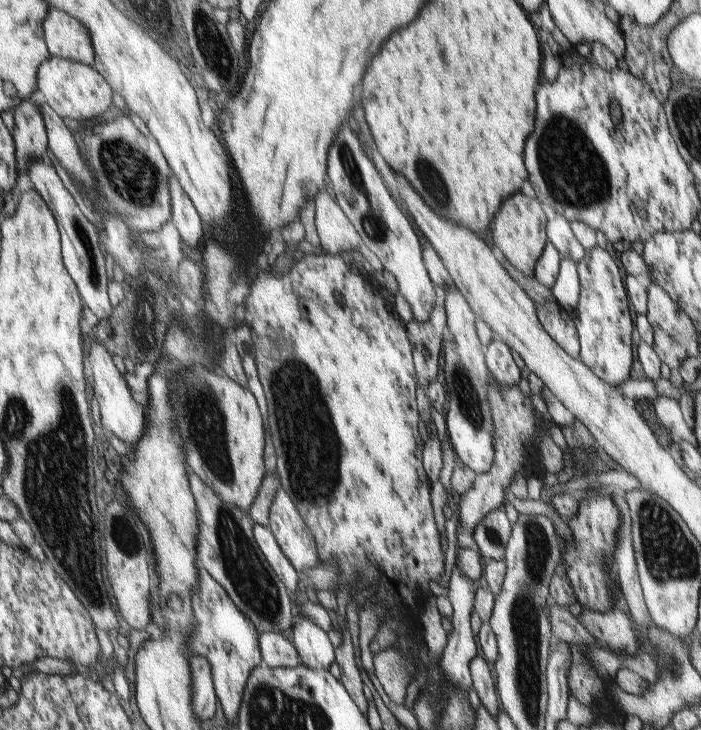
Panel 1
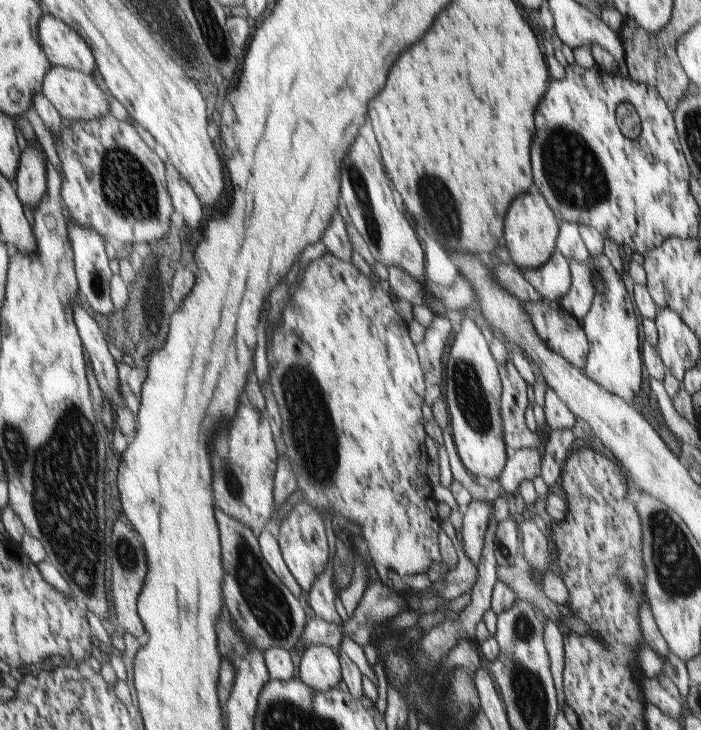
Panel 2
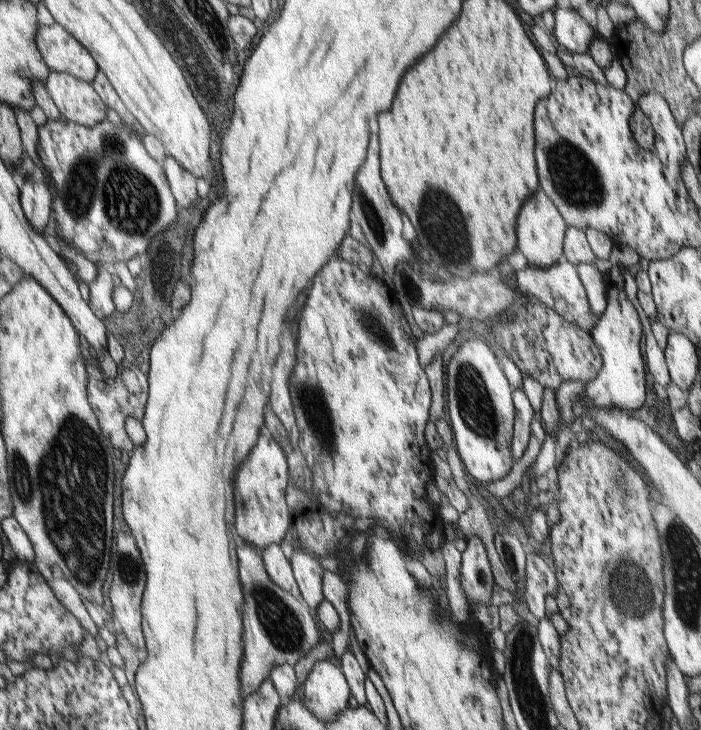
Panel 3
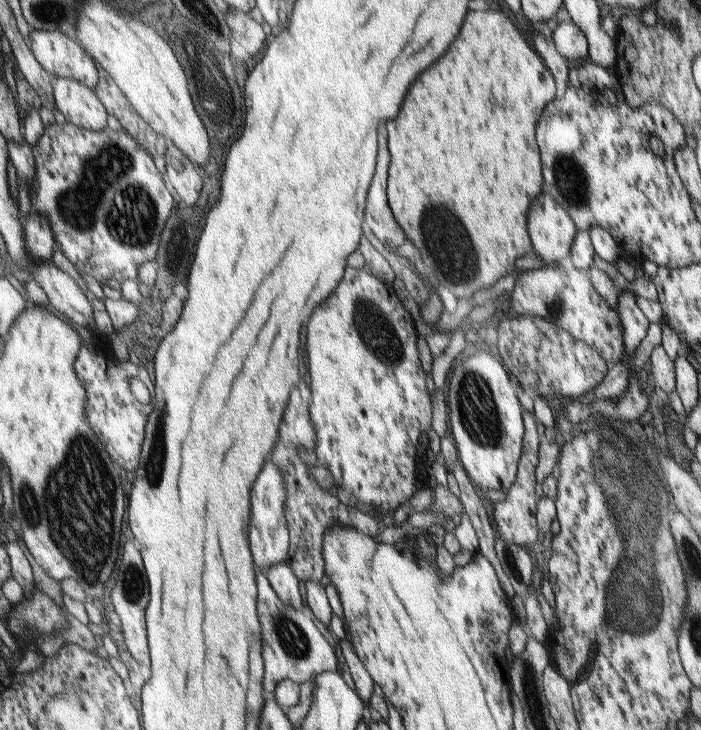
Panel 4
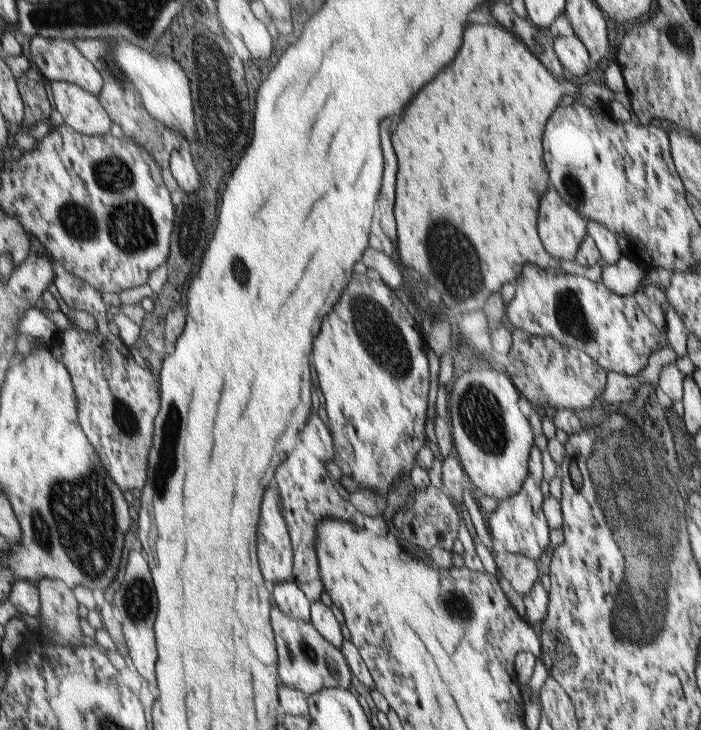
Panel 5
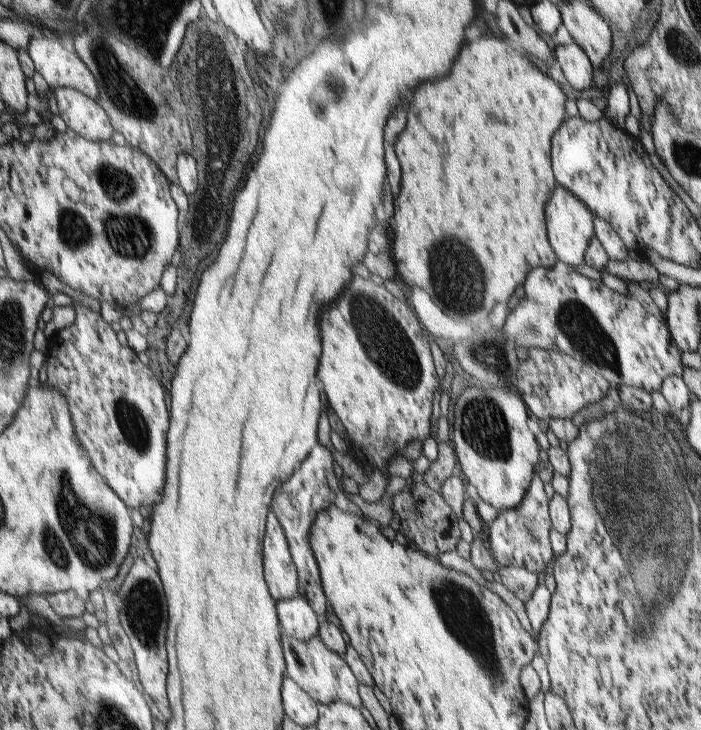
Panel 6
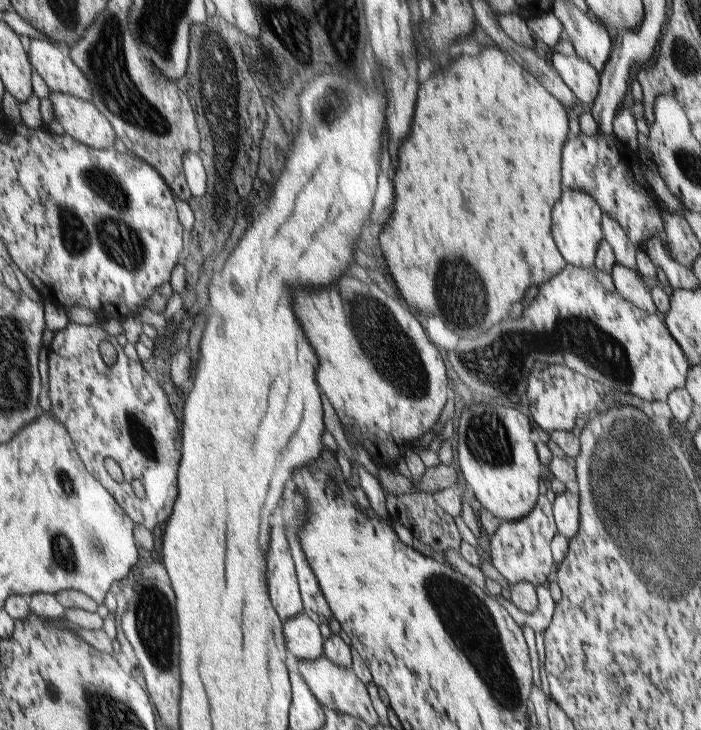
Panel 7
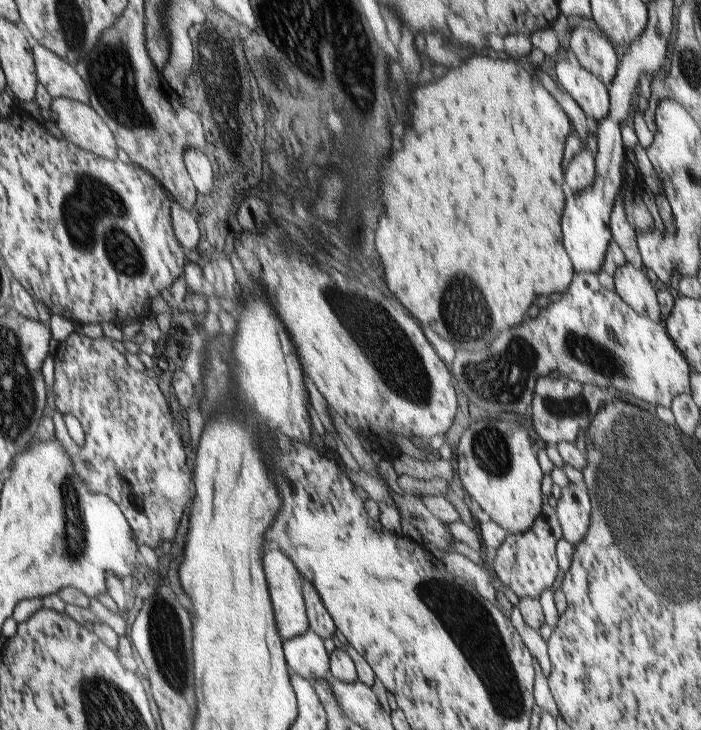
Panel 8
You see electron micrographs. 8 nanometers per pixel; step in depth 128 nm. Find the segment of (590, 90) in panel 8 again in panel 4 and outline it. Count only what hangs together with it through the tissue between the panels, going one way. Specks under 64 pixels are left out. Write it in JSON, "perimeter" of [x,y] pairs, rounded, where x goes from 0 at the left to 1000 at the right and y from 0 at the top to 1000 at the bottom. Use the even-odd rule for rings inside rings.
{"perimeter":[[[820,29],[796,33],[787,45],[787,58],[805,82],[833,82],[839,77],[837,48]]]}

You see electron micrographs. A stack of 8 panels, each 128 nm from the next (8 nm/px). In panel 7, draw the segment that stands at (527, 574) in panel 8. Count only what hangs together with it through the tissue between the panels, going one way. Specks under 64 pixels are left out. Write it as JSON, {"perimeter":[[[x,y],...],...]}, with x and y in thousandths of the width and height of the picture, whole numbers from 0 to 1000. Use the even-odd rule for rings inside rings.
{"perimeter":[[[770,675],[769,688],[757,705],[736,715],[715,715],[708,732],[700,734],[699,762],[705,778],[722,792],[728,803],[739,797],[756,797],[759,803],[782,801],[780,795],[790,766],[785,745],[796,730],[789,707],[789,696],[777,675]]]}

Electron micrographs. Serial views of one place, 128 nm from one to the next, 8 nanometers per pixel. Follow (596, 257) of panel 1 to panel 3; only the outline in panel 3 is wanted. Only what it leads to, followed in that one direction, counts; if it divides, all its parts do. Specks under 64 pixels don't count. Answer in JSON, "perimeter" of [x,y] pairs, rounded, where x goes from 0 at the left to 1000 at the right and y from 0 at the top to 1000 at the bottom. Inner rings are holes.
{"perimeter":[[[876,364],[864,375],[866,395],[870,405],[866,410],[866,421],[862,430],[854,433],[856,441],[850,444],[850,452],[845,455],[849,471],[854,474],[860,488],[860,508],[850,521],[837,523],[835,548],[830,553],[845,552],[853,559],[879,559],[884,564],[896,567],[913,560],[922,548],[922,507],[916,493],[916,441],[903,415],[890,400],[890,381],[884,375],[882,364]]]}

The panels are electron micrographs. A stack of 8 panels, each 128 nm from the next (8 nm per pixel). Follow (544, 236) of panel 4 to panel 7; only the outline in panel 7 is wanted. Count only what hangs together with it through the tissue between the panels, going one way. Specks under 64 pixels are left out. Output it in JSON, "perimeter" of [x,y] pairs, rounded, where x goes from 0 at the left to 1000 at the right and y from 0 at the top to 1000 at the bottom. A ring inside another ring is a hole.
{"perimeter":[[[805,258],[805,274],[793,279],[793,334],[805,340],[809,362],[836,368],[849,363],[854,338],[859,334],[856,284],[854,277],[842,264]]]}

